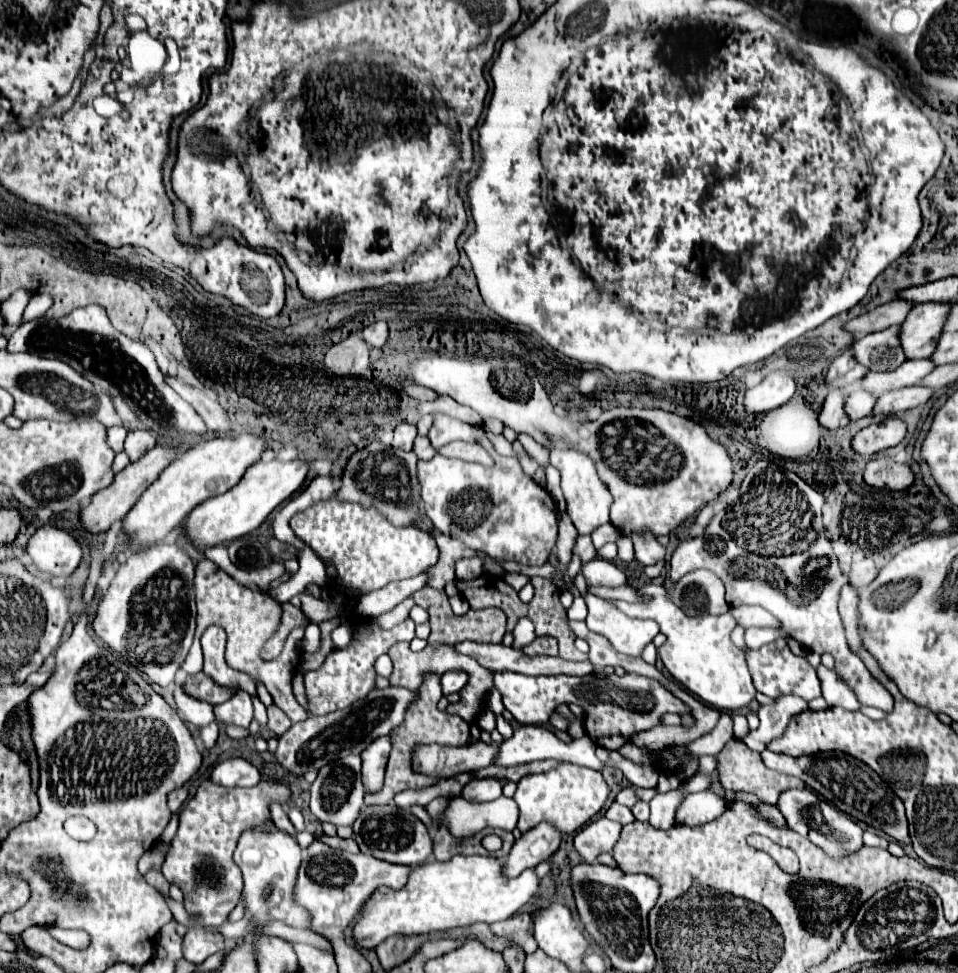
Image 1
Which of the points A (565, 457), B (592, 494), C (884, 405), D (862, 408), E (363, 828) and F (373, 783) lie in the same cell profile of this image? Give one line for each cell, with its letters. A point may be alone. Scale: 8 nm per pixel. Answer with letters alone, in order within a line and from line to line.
A B
C
D
E
F

